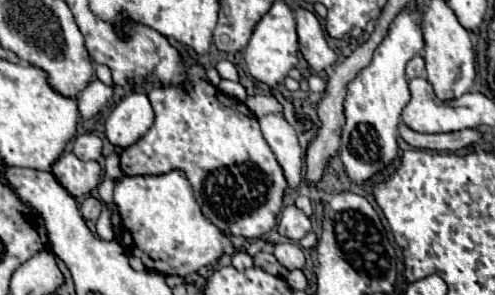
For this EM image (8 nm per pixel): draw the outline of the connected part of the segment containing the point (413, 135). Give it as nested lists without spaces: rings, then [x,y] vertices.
[[[399,122],[399,136],[413,148],[437,150],[437,152],[455,152],[479,140],[479,134],[475,130],[459,130],[447,134],[419,134],[407,128],[403,122]]]

